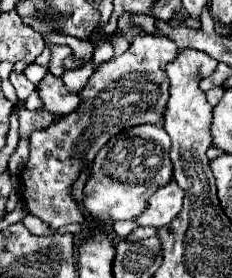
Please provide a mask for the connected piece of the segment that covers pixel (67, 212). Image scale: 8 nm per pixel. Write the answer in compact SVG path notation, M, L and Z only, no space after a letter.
M139 34L129 50L95 68L87 86L77 92L81 104L75 112L59 116L51 126L31 134L31 156L21 170L23 200L27 210L51 228L83 224L85 216L73 198L73 184L107 140L125 128L159 124L169 100L169 76L165 66L175 60L179 48L169 38Z

